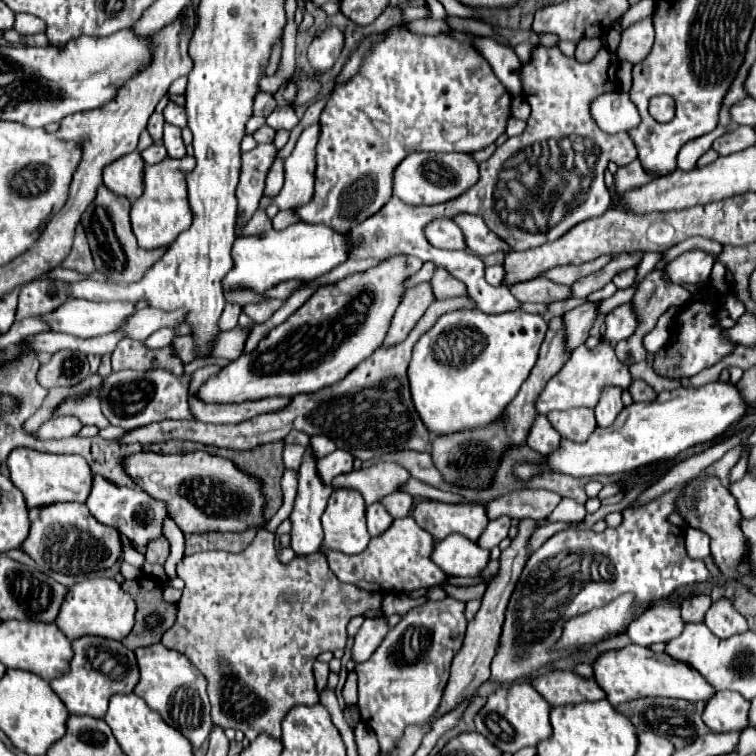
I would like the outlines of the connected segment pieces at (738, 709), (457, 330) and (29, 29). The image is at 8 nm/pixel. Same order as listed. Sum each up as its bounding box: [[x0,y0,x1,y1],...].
[[703,694,751,732],[407,308,547,434],[15,14,45,34]]

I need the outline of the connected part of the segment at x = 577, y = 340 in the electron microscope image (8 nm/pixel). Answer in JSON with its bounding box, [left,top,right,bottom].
[565,302,599,350]

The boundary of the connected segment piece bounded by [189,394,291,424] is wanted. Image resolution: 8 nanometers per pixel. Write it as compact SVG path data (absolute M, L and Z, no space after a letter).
M195 394L189 396L189 410L195 420L211 422L211 424L239 424L249 420L257 414L273 412L289 404L291 398L261 398L261 400L247 400L237 404L209 404L197 398Z

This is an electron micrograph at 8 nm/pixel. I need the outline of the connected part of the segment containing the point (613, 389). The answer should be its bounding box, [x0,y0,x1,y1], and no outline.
[595,386,623,426]

